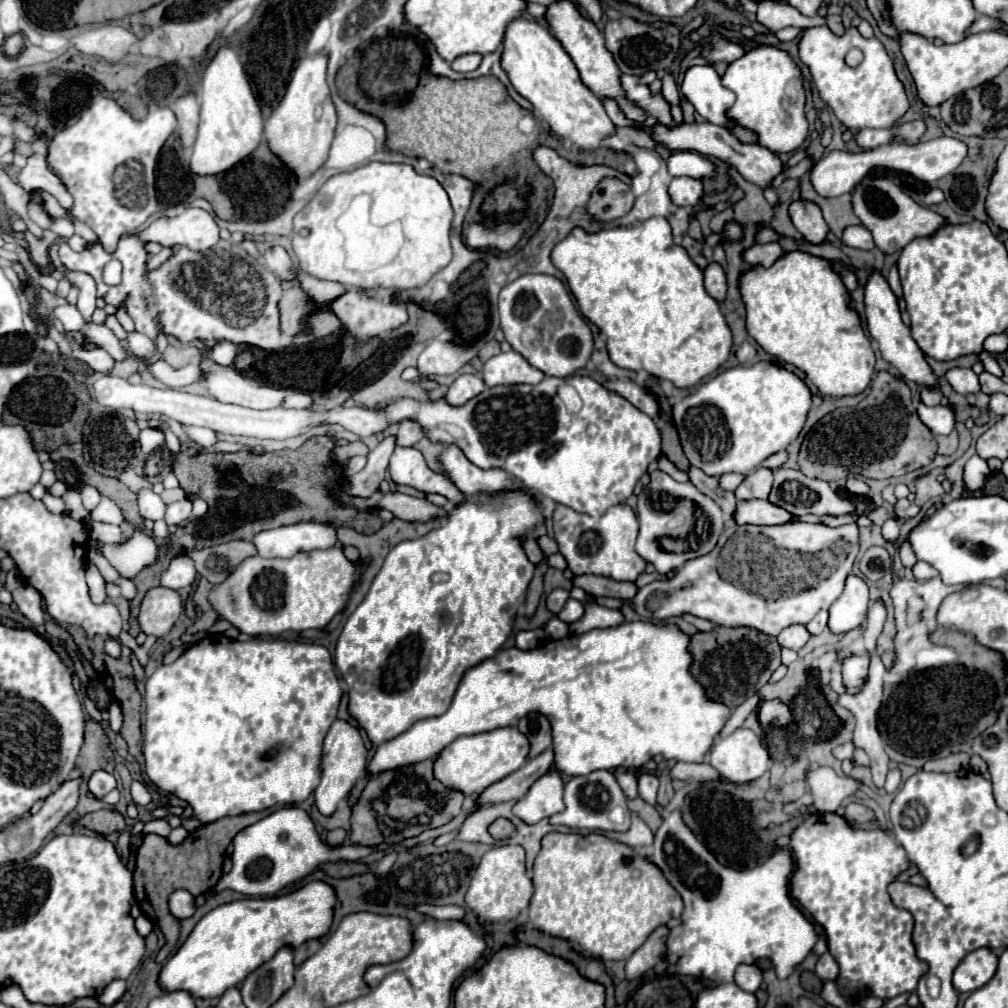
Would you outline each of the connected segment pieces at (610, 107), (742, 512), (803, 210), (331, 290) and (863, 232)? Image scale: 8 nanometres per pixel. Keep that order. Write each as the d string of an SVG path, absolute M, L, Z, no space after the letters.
M605 98L605 110L607 110L607 116L609 116L615 124L619 124L619 126L635 126L631 120L627 120L627 118L623 116L623 112L619 110L619 106L617 106L613 100L607 100L607 98Z
M743 500L737 502L737 512L733 512L737 524L785 524L791 520L791 514L767 500Z
M795 200L789 206L793 226L813 244L819 244L827 236L827 224L823 220L821 208L811 200Z
M297 274L297 278L301 280L303 290L307 290L313 300L323 302L323 304L337 298L337 296L341 296L345 292L345 286L339 284L339 282L317 280L317 278L311 278L311 276L305 276L305 274Z
M863 224L847 226L843 236L841 236L841 242L847 244L847 246L853 246L853 248L863 248L863 250L871 250L875 246L871 232Z

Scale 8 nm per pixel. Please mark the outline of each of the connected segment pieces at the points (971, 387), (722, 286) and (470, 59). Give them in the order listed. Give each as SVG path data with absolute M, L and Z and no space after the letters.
M951 368L945 374L947 382L951 384L951 388L963 396L971 396L973 392L979 392L979 380L977 374L971 368Z
M709 262L707 268L703 270L703 276L705 276L705 288L707 288L707 292L713 298L723 300L725 298L725 290L727 290L723 268L717 262Z
M469 54L469 56L459 56L457 60L451 62L451 68L457 72L473 72L481 62L481 56L477 54Z

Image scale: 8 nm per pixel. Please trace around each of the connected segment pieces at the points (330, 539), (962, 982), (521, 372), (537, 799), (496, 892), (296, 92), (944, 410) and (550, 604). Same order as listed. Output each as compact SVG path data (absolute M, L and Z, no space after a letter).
M317 522L281 526L263 530L253 536L253 544L257 546L257 552L263 558L291 558L297 552L331 548L335 542L335 528Z
M989 948L969 952L953 972L953 986L957 992L973 992L993 978L997 970L997 956Z
M515 350L501 352L483 364L483 380L489 388L501 384L539 384L543 378L545 374Z
M549 768L529 792L515 802L513 814L525 820L527 824L535 824L541 818L549 818L563 810L563 778L557 768Z
M505 844L491 848L477 866L469 890L465 894L467 906L483 920L483 922L499 922L513 920L521 910L529 906L533 896L533 882L525 872L525 852L517 844Z
M325 54L301 58L283 100L265 120L263 136L271 152L293 172L293 176L297 176L297 182L303 182L327 162L333 134L337 128L337 112L331 102L325 72L327 72Z
M919 404L917 414L933 434L951 434L955 430L955 406L951 404L947 406L939 404L933 408Z
M553 590L549 596L547 596L547 608L553 612L553 614L559 614L559 610L563 608L565 600L569 598L569 592L567 590Z

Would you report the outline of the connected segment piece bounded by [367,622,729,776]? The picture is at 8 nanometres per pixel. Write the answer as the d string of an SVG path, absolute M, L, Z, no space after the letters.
M625 622L617 628L605 628L605 630L591 630L587 634L579 634L579 636L565 636L561 640L547 640L545 644L533 648L533 650L519 650L519 648L507 648L507 650L499 650L497 656L483 660L481 664L469 668L465 672L465 676L459 682L459 688L455 692L455 698L449 706L449 710L443 716L437 718L427 718L427 720L419 720L417 724L413 724L407 732L403 732L401 736L383 742L375 756L369 760L367 764L367 774L369 772L381 772L381 768L401 768L401 764L415 764L417 760L429 760L433 756L437 756L449 742L453 742L459 736L471 736L471 734L481 734L481 732L489 732L495 728L503 728L503 726L517 726L517 720L521 720L521 716L529 714L529 712L541 712L543 716L549 716L549 722L553 724L553 752L555 752L555 764L557 768L567 774L567 776L579 776L579 774L589 774L593 770L613 770L613 768L629 768L629 766L641 766L647 760L651 760L653 756L661 754L665 760L685 760L685 762L703 762L705 754L711 750L713 740L719 736L725 718L729 714L729 708L719 704L719 702L711 702L705 698L705 690L699 682L695 682L695 678L689 674L689 664L691 664L691 654L687 650L689 644L689 634L677 630L677 626L653 626L649 622Z

